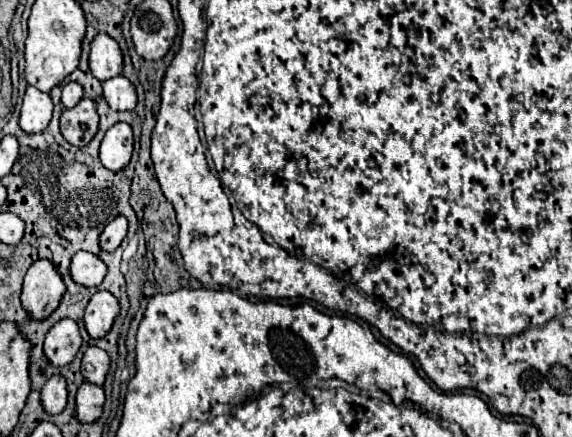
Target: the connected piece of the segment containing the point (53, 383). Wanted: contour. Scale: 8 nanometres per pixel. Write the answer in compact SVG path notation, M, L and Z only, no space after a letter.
M52 375L44 389L42 389L42 405L50 415L60 413L66 407L66 397L68 397L68 389L66 389L66 377L64 375Z

